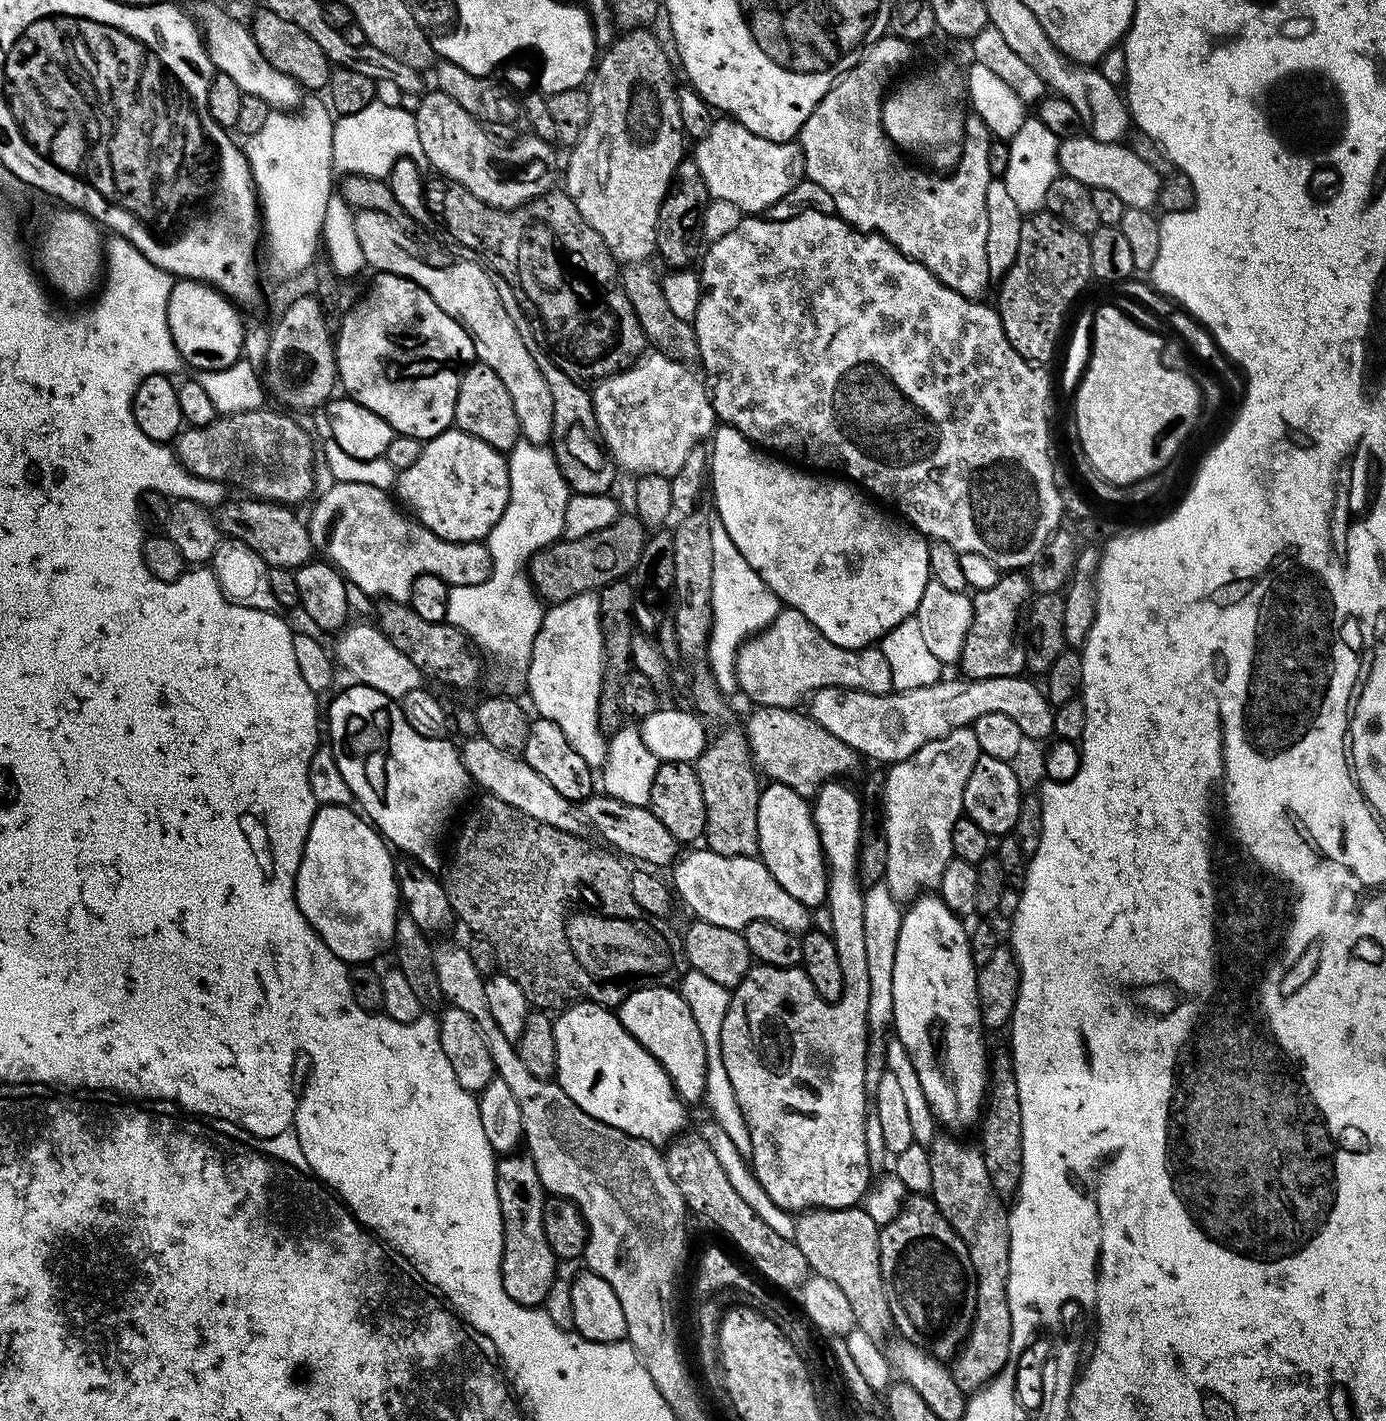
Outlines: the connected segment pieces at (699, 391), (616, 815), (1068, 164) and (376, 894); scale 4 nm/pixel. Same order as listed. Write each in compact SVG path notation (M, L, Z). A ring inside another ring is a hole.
M652 350L639 357L631 368L605 376L591 389L594 424L600 427L599 439L617 469L670 478L682 470L686 454L711 437L718 424L716 411L712 409L712 397L705 381L703 384L688 368L691 367L687 363L671 360L669 356Z
M593 794L579 805L578 812L583 823L587 827L589 824L606 843L626 856L645 860L648 863L645 865L653 869L667 869L681 851L680 841L670 834L670 830L666 830L666 826L662 826L662 822L658 822L658 818L654 818L651 808L643 804L627 804L607 794Z
M1077 134L1061 139L1058 144L1061 173L1082 182L1089 190L1111 190L1129 208L1155 209L1160 198L1161 173L1156 173L1138 153L1131 152L1124 146L1120 142L1098 142L1090 134Z
M329 804L317 811L296 875L296 901L306 922L310 922L336 959L348 966L372 960L383 948L393 947L396 918L402 908L400 888L396 885L396 865L389 845L359 811L352 810L348 806Z

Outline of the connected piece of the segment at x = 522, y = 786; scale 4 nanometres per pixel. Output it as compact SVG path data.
M481 735L465 739L462 744L464 765L469 777L484 787L483 791L490 796L497 796L502 802L522 810L530 818L538 818L538 822L546 822L550 826L558 826L558 830L579 833L582 820L575 811L570 809L570 801L562 798L538 770L534 770L519 755L498 750L498 746L490 746Z

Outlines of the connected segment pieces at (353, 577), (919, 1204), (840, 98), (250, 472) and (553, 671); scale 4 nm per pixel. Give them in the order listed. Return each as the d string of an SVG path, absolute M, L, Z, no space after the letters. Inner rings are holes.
M336 482L331 486L333 488L326 489L324 497L313 506L312 517L306 520L312 547L317 553L328 548L327 559L343 573L346 580L357 583L368 596L404 602L404 592L410 594L414 578L422 574L434 574L449 586L474 586L486 582L491 574L492 559L487 543L459 544L438 538L438 534L431 532L426 525L401 511L397 501L391 495L388 497L384 488L362 482Z
M909 1195L900 1213L880 1228L880 1269L892 1324L900 1331L897 1333L937 1360L951 1361L967 1340L972 1319L976 1316L976 1279L962 1238L958 1238L950 1222L946 1222L936 1203L927 1195Z
M885 34L881 40L870 44L859 53L861 56L849 72L835 77L832 89L822 97L818 106L814 106L810 118L806 118L800 128L798 143L800 152L804 155L804 175L822 186L822 190L826 190L826 194L834 198L835 215L841 220L861 232L875 232L889 240L902 255L926 266L926 270L935 274L947 288L962 294L968 300L983 297L982 294L990 283L986 266L986 186L990 186L994 179L990 170L993 137L983 122L972 114L963 121L960 156L950 174L923 172L922 169L907 164L904 161L907 159L884 132L882 110L884 97L893 83L892 76L898 75L911 62L913 45L900 36L891 34Z
M265 406L249 412L232 412L224 416L217 415L205 428L185 427L174 441L179 463L183 464L185 473L197 476L200 480L221 480L224 484L233 484L241 488L241 493L257 500L270 500L278 504L297 506L312 492L316 476L312 471L318 464L318 452L312 449L312 436L295 420L295 415L283 411L271 412Z
M584 592L581 596L575 596L569 600L564 600L561 604L552 604L545 611L544 621L538 630L538 634L534 638L534 646L532 647L532 660L528 663L528 678L526 681L526 692L532 695L532 704L536 707L535 715L541 720L549 720L554 722L562 729L562 734L566 734L566 742L570 742L570 746L574 746L574 750L578 750L578 754L582 754L582 758L586 758L586 762L593 770L600 770L604 767L604 761L608 758L608 740L606 739L605 729L600 727L600 698L604 684L604 655L606 649L604 646L604 634L600 622L600 602L593 593Z

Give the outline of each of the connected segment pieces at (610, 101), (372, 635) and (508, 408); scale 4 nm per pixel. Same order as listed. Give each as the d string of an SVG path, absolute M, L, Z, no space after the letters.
M636 28L613 40L599 57L586 91L590 106L588 124L578 143L571 145L568 173L565 176L563 173L562 184L564 180L563 187L574 206L578 206L578 214L598 230L613 257L625 265L639 264L656 252L658 210L672 186L676 167L686 156L684 116L680 113L680 100L672 85L672 64L652 30Z
M375 623L356 624L353 628L345 627L335 637L335 640L335 663L343 671L345 668L353 676L351 679L355 683L364 684L367 688L373 688L393 698L403 698L410 690L421 687L420 668L414 666L414 662L410 662L410 658L406 658L406 654L402 654L402 650L398 650L398 646L391 644L388 637L380 631Z
M479 362L469 364L461 375L454 424L459 431L470 434L505 454L511 452L516 441L521 439L518 414L514 414L514 402L506 386L502 386L502 378L498 378L490 366Z

